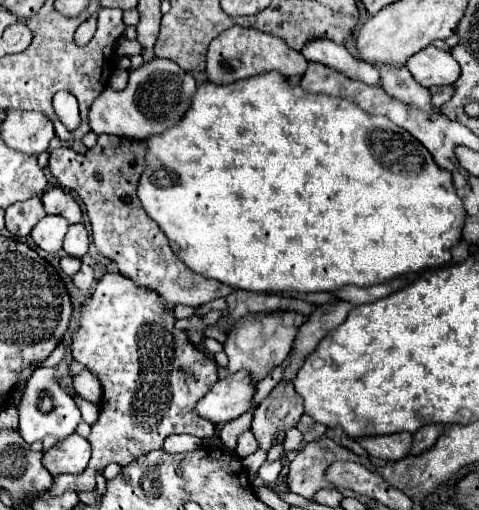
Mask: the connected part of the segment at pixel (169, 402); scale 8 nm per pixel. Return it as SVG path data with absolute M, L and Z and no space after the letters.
M107 272L97 280L93 294L81 306L79 328L73 334L71 354L77 362L81 362L87 370L91 370L103 388L103 396L99 402L99 418L91 426L89 442L93 448L93 456L83 474L63 474L55 478L49 494L63 494L67 490L73 492L91 492L95 490L95 476L105 470L107 464L115 462L119 466L127 466L139 456L161 450L167 436L173 434L193 434L199 438L209 438L215 434L217 426L211 420L201 418L195 412L195 404L211 390L217 378L217 364L203 350L187 340L185 330L175 328L173 310L165 306L155 290L143 288L135 284L131 278L123 274Z

